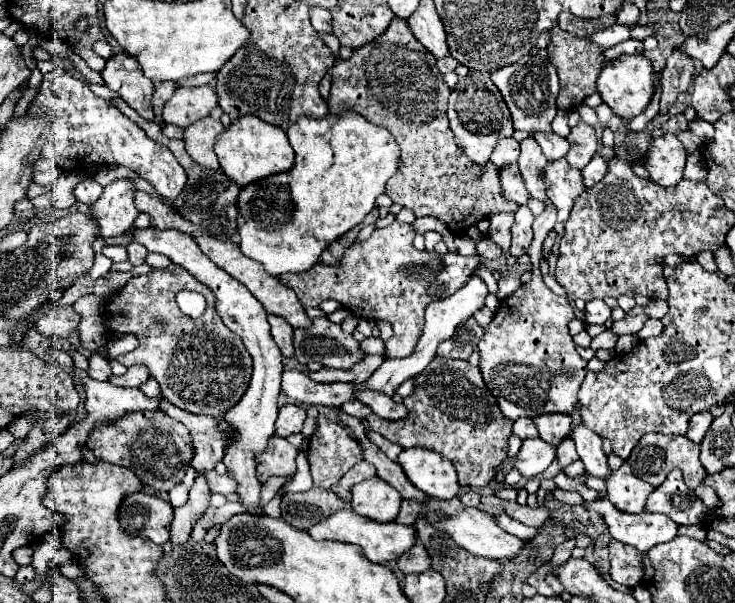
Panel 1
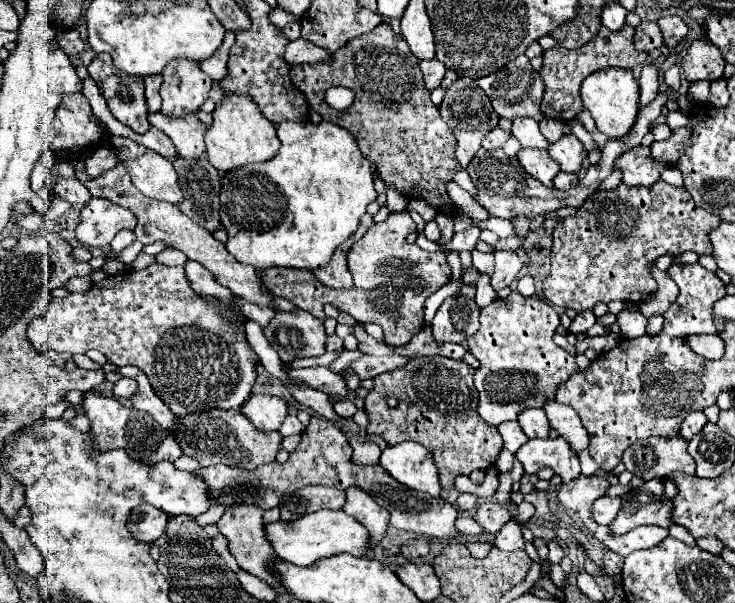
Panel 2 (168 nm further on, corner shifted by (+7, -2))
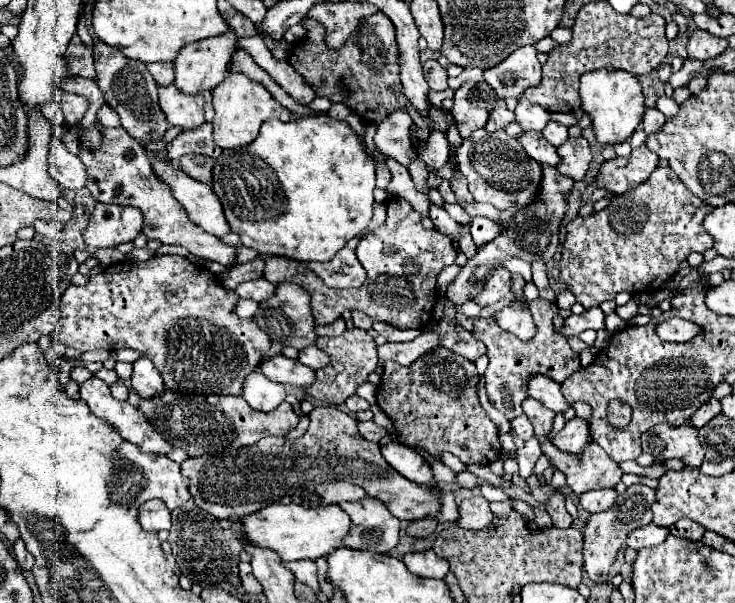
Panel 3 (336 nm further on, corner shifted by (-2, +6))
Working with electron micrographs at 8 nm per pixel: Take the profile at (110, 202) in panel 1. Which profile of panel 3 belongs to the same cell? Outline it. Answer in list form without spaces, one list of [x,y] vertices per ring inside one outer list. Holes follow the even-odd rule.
[[[97,202],[83,240],[89,248],[115,248],[121,242],[131,242],[141,228],[143,212],[139,208]]]

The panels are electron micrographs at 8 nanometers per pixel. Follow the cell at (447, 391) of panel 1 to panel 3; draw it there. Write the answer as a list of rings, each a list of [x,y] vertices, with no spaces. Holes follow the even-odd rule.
[[[439,346],[423,354],[411,366],[399,366],[399,364],[387,362],[383,368],[385,372],[377,388],[377,404],[393,420],[401,444],[419,446],[425,452],[429,452],[435,460],[441,458],[441,452],[451,452],[463,464],[491,464],[501,456],[499,428],[495,426],[495,422],[489,418],[489,414],[483,410],[479,402],[479,396],[477,396],[479,374],[471,360]]]

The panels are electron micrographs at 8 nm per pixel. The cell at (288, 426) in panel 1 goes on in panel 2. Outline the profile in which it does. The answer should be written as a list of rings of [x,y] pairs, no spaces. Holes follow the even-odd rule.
[[[252,394],[246,404],[242,404],[242,412],[248,416],[248,420],[264,432],[280,428],[288,414],[286,408],[288,406],[282,398],[270,394]]]

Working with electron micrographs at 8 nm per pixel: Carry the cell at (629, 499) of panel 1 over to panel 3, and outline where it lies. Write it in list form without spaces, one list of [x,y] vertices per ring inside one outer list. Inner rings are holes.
[[[615,488],[591,490],[591,492],[585,492],[583,496],[579,496],[579,506],[585,508],[587,512],[591,512],[591,514],[605,512],[605,510],[609,510],[611,506],[615,506],[617,496],[619,496],[619,494],[617,494]]]

